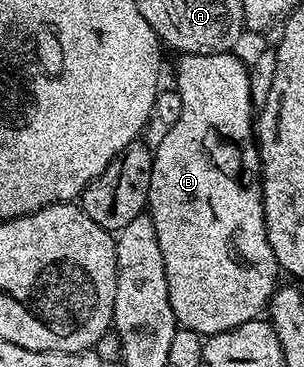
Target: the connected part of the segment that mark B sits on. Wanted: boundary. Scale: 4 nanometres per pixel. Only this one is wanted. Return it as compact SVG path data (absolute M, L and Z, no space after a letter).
M221 51L211 55L184 55L178 58L178 83L176 90L180 93L182 108L180 121L161 133L162 140L153 148L154 164L152 165L152 185L148 189L148 214L154 222L156 241L160 245L160 253L164 257L164 273L168 277L168 301L172 301L172 313L176 317L179 328L194 331L201 337L209 337L216 333L236 329L236 325L244 325L248 321L259 318L267 310L268 304L276 288L279 286L280 268L276 261L276 253L272 253L272 245L266 232L266 218L262 204L262 159L258 155L256 142L256 108L250 97L250 73L247 64L241 63L230 51Z

